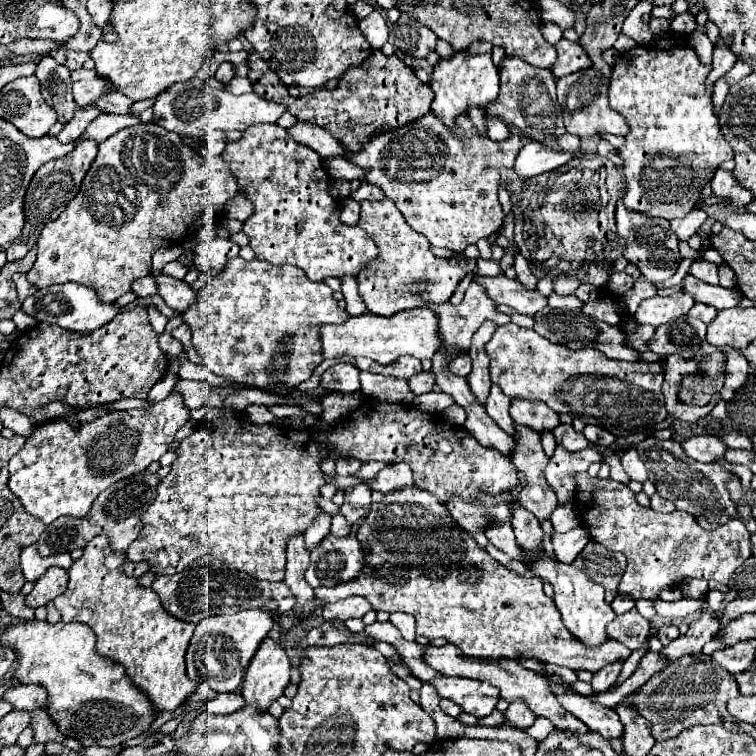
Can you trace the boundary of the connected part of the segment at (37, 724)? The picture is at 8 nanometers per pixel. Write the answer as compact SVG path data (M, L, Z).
M31 710L29 714L31 714L31 724L29 724L29 726L31 726L33 732L35 732L35 736L33 736L33 742L35 742L35 744L49 744L49 742L63 744L65 738L59 734L57 728L51 726L47 712L41 714L39 710Z

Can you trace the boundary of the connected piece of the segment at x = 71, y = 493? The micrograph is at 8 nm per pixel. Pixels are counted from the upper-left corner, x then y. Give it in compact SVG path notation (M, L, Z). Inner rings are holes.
M169 394L165 400L143 410L117 410L95 418L93 422L71 426L65 418L47 420L39 424L25 440L25 446L9 460L9 488L21 500L23 508L39 518L43 524L51 524L61 516L81 518L87 514L93 500L111 484L143 472L151 462L157 462L167 446L173 442L175 432L189 420L189 410L181 406L177 394Z

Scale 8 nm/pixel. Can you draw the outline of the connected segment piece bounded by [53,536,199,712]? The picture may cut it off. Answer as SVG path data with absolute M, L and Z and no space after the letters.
M103 536L93 538L85 546L83 556L67 570L67 590L53 602L63 622L83 622L95 632L99 656L121 664L125 676L149 698L155 712L173 712L185 704L199 686L185 674L185 652L195 624L165 614L151 588L141 588L137 578L125 576L121 570L125 560L125 554L109 550L109 540Z

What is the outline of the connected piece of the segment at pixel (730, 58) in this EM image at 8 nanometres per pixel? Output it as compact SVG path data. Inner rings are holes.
M719 42L715 44L715 52L713 52L713 64L711 64L711 72L707 74L707 80L705 80L705 86L707 88L713 88L713 84L733 68L733 64L737 62L737 56L725 46L725 42Z

